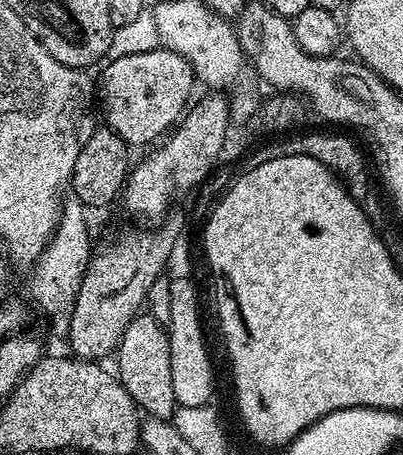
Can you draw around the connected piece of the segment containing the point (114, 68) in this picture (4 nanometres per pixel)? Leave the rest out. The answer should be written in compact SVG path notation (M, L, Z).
M158 47L151 52L110 60L99 77L105 99L106 124L130 146L158 140L181 116L195 86L193 68L177 52Z

